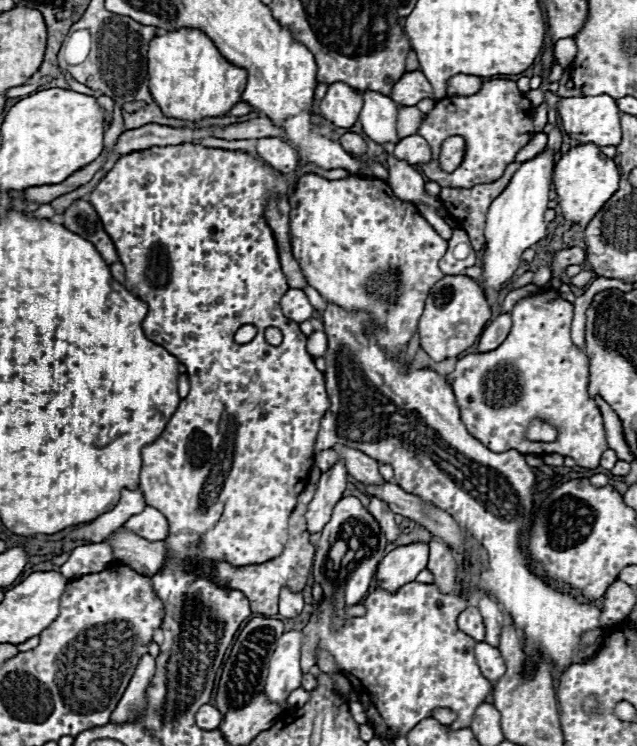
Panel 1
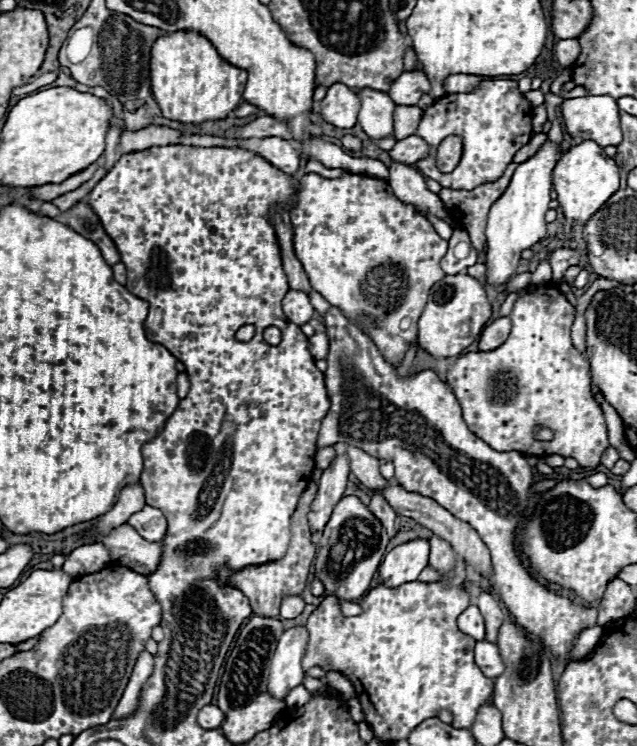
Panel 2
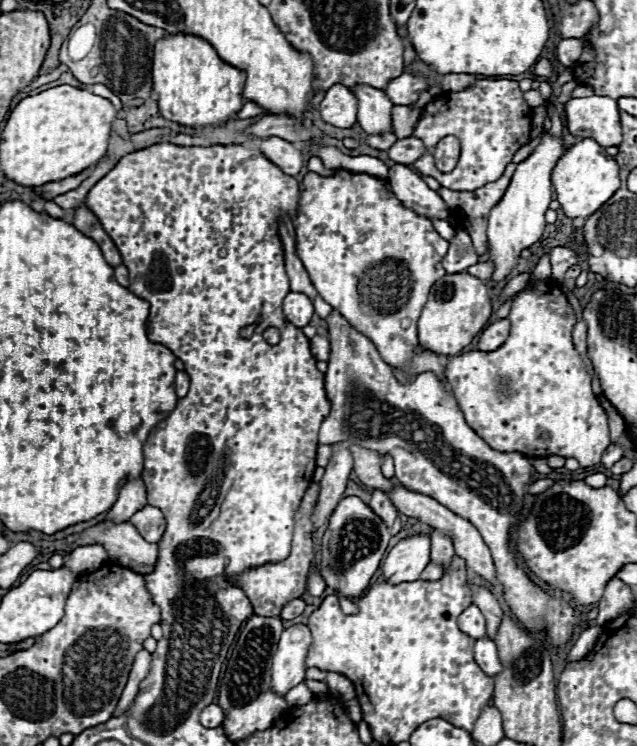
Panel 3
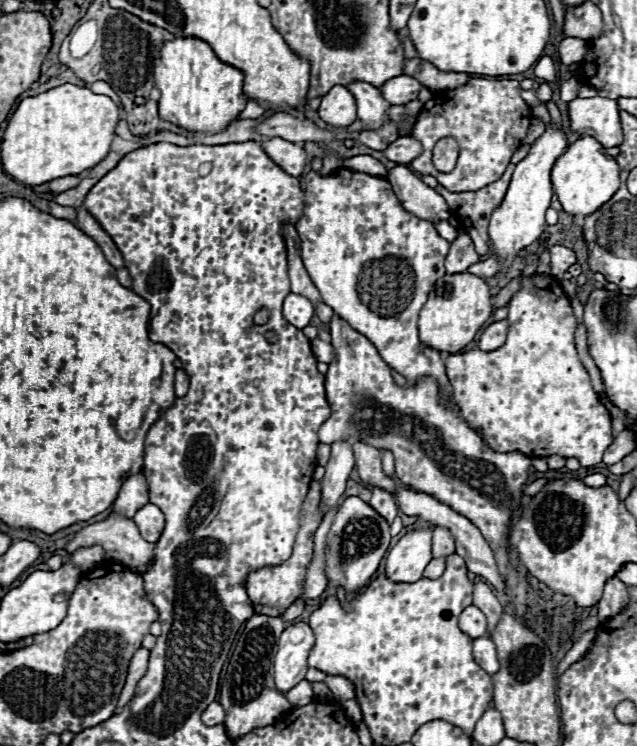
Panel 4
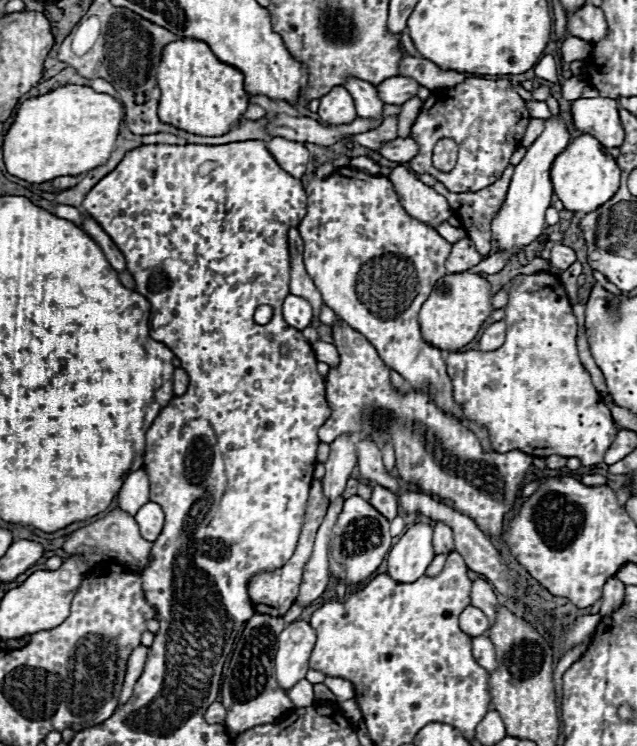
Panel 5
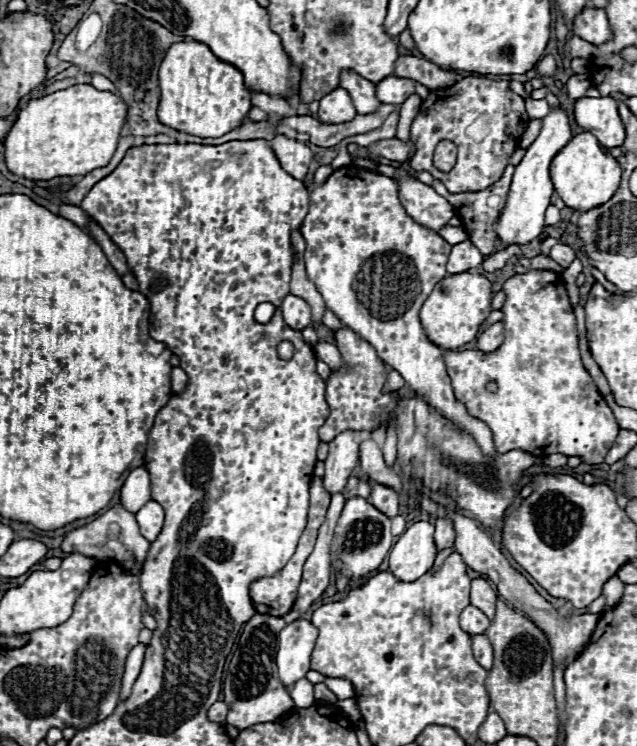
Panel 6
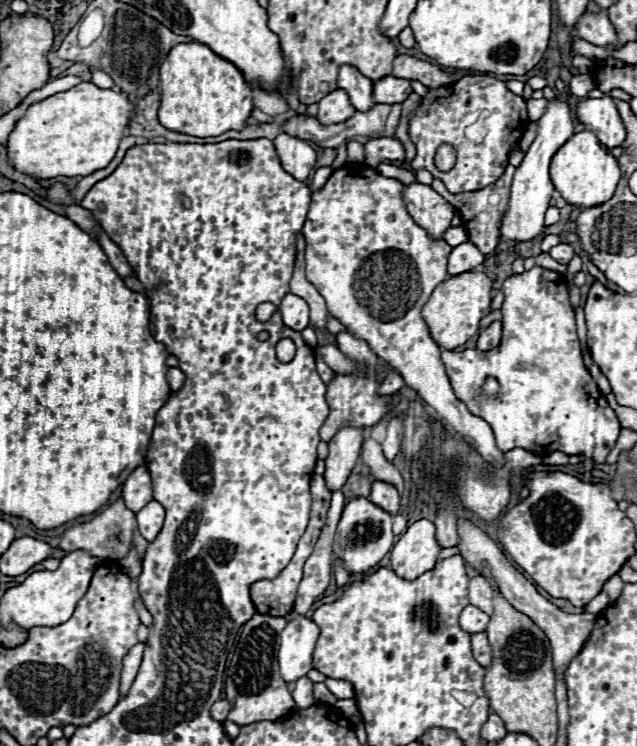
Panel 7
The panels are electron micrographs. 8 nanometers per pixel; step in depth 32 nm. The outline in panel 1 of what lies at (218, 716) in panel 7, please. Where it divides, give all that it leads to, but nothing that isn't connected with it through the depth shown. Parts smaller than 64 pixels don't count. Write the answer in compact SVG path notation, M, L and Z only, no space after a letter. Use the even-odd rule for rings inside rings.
M204 704L198 712L196 712L196 724L204 730L216 730L222 722L222 714L212 706L212 704Z

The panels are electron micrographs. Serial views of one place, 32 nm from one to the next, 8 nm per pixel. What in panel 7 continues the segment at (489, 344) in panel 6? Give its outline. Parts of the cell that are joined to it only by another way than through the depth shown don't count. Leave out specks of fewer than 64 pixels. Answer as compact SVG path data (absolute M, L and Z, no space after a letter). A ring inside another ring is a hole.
M492 322L486 330L480 332L478 336L478 350L492 350L500 344L502 340L502 324L500 322Z

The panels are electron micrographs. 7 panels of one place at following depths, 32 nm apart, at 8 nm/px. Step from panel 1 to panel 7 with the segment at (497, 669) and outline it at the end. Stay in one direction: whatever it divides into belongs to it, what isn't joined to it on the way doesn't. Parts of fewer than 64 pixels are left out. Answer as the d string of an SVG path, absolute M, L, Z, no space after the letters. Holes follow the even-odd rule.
M484 632L472 636L472 652L474 652L474 658L476 658L484 668L490 666L490 662L492 662L492 648L490 648L488 638L486 638Z

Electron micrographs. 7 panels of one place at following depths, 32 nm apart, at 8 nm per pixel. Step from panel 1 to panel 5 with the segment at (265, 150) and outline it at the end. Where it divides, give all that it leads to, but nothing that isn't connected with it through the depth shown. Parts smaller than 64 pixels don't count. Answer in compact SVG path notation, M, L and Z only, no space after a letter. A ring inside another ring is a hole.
M272 138L270 142L266 142L268 152L274 156L274 160L294 178L302 178L304 170L306 170L306 162L310 152L304 148L304 144L286 140L286 138Z

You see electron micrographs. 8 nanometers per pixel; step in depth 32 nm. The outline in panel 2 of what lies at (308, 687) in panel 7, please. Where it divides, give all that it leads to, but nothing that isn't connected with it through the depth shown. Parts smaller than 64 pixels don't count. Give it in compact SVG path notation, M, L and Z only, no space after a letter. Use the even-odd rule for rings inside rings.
M296 686L296 688L286 696L286 704L288 704L288 706L304 706L310 698L312 698L312 694L310 694L304 686Z

